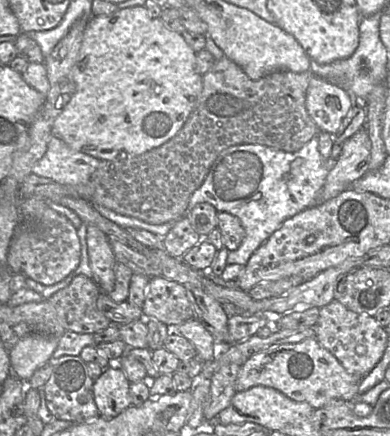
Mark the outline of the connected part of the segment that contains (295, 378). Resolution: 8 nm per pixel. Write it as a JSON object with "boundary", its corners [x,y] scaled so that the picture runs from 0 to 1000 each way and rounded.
{"boundary":[[[808,773],[767,787],[695,794],[641,819],[618,842],[605,876],[605,899],[651,885],[679,885],[718,897],[762,922],[787,922],[805,940],[828,936],[851,917],[913,922],[928,867],[897,858]]]}

